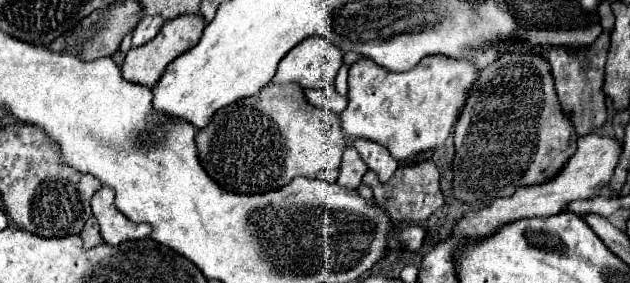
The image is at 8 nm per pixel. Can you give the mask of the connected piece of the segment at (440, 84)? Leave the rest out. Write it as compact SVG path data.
M428 55L404 73L388 71L372 59L360 57L350 65L348 107L340 115L342 129L348 137L364 137L384 145L398 161L436 149L444 145L474 79L472 63L446 55Z

